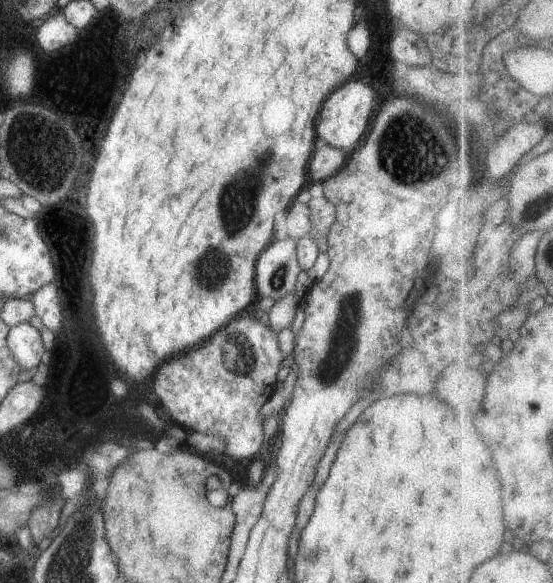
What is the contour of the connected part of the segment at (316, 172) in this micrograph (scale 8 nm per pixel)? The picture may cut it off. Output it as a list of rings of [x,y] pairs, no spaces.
[[[317,139],[314,145],[314,153],[310,155],[308,161],[308,168],[314,181],[323,181],[342,169],[347,161],[348,156],[342,149],[336,149]]]

